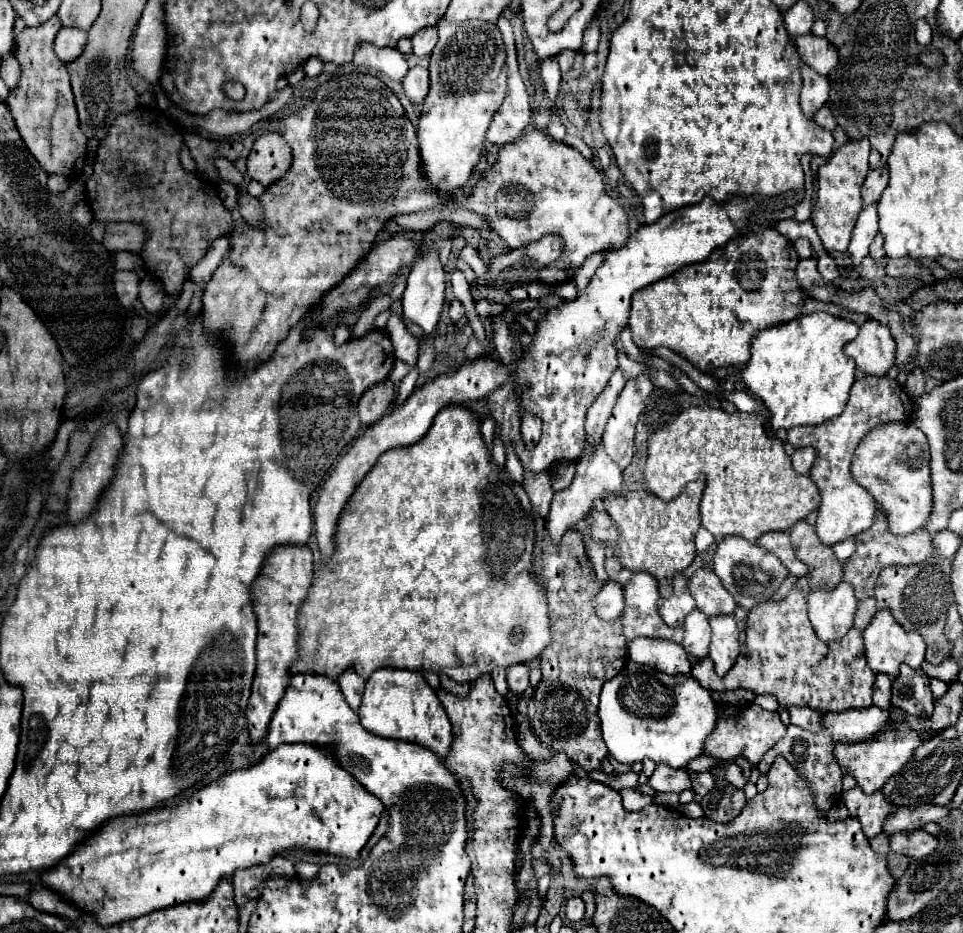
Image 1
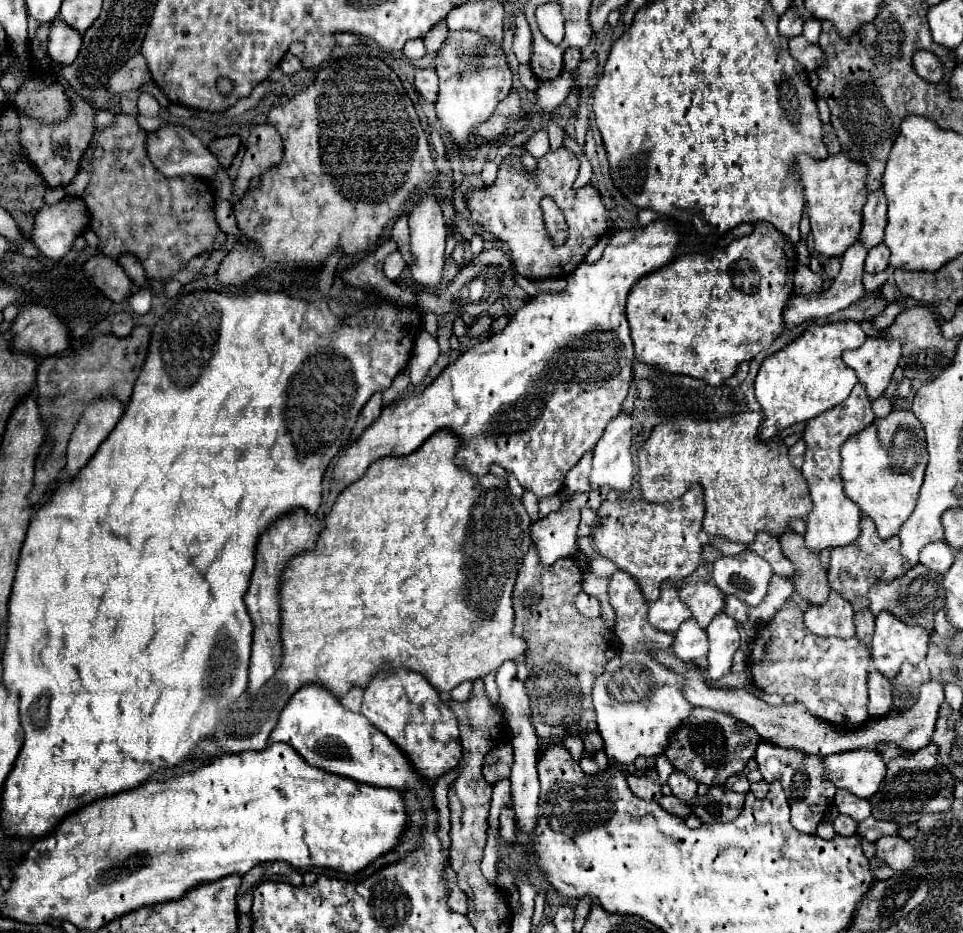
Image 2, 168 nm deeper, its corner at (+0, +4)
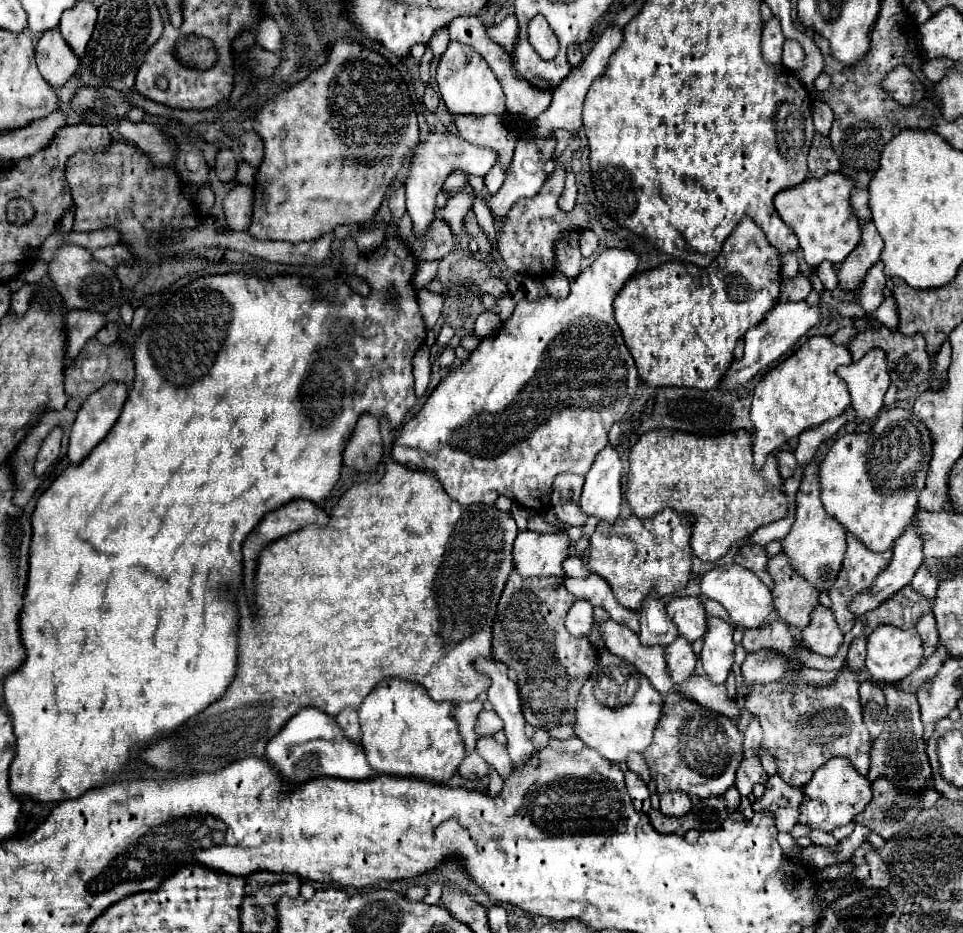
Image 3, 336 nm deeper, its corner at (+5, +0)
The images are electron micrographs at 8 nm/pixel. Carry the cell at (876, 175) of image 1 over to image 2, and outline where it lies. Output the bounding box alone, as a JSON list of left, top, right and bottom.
[860,193,886,249]

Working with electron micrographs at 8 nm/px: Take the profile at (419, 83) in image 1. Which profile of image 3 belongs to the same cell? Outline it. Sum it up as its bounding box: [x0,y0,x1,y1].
[423,85,439,111]

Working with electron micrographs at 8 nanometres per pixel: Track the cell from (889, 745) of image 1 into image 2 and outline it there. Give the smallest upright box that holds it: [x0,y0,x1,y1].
[824,749,886,799]

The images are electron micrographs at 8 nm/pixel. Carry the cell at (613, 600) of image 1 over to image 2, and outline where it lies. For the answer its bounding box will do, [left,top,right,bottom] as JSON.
[576,591,600,617]

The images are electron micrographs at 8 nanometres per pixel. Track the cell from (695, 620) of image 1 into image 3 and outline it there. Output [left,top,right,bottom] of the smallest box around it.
[665,635,697,681]

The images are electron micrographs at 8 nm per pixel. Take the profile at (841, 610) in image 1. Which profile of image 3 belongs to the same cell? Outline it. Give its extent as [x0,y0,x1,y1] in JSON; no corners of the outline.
[801,605,843,657]

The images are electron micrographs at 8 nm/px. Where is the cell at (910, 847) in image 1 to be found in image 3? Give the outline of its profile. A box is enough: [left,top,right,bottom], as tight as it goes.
[851,843,891,887]

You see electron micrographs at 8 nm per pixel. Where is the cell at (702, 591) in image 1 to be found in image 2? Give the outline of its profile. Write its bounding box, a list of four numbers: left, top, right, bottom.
[678,583,724,629]

